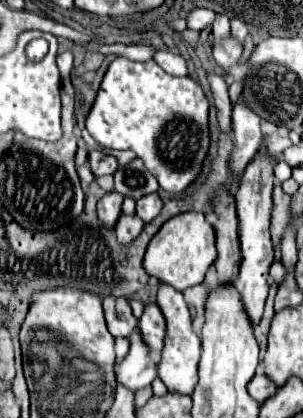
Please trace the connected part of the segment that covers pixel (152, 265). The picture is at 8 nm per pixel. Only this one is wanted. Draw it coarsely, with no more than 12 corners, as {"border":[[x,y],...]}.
{"border":[[202,212],[174,216],[150,240],[144,270],[186,290],[216,260]]}

